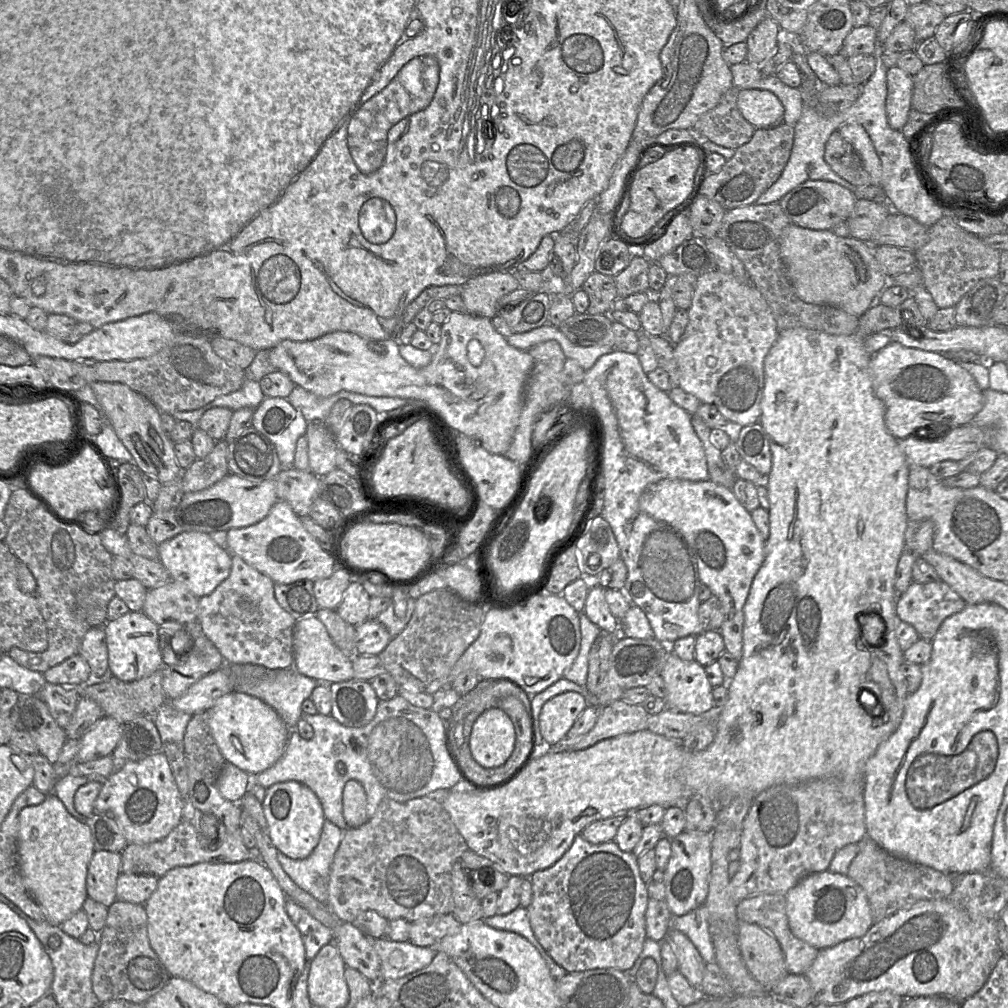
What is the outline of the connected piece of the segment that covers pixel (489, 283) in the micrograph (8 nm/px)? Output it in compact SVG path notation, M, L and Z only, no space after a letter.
M492 272L468 280L462 285L460 296L468 313L492 319L498 313L499 299L519 287L513 272Z

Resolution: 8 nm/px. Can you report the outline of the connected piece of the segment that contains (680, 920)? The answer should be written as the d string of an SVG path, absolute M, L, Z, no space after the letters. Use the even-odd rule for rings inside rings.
M704 905L682 916L672 915L670 929L685 934L695 945L706 964L716 962L714 944L709 933L707 909Z

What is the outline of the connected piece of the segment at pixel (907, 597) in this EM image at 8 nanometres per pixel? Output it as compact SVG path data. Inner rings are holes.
M942 580L917 583L912 582L903 594L898 594L896 613L902 622L912 625L920 639L932 641L942 622L949 616L962 611L967 603Z

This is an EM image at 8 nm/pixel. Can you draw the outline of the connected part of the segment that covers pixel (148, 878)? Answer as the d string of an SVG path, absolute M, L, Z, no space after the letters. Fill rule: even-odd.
M120 873L116 882L116 900L144 905L156 889L158 879L152 875Z

